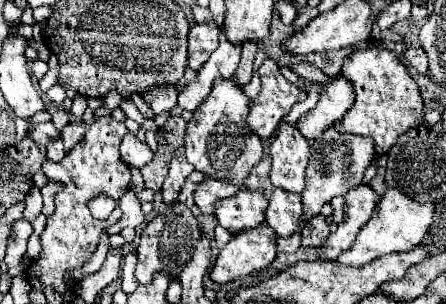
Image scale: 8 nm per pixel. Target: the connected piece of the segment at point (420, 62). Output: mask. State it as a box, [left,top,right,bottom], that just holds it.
[403,47,429,75]

